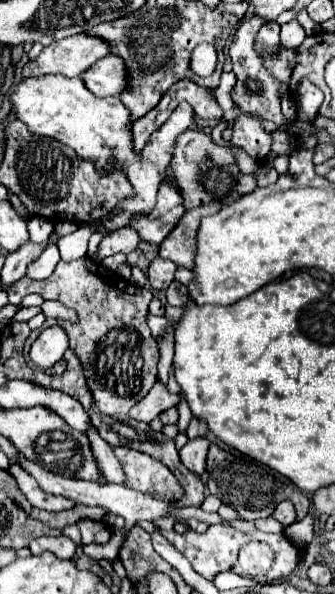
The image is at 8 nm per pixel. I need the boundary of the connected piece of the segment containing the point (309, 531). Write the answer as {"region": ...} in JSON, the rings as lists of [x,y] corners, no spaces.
{"region":[[[311,512],[303,520],[296,521],[284,530],[284,534],[296,545],[301,547],[306,547],[311,543],[313,532],[314,518]]]}

